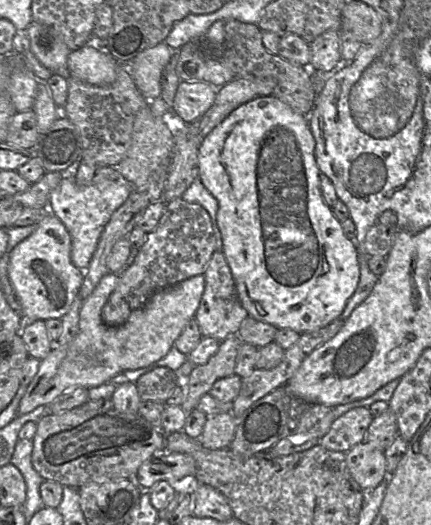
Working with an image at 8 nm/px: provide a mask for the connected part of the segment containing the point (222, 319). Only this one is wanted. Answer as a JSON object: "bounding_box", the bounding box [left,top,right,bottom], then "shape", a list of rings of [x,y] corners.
{"bounding_box":[195,251,249,341],"shape":[[[216,251],[203,274],[205,289],[195,314],[195,319],[203,337],[211,337],[219,341],[236,335],[242,322],[249,317],[242,306],[237,287],[223,251]]]}

